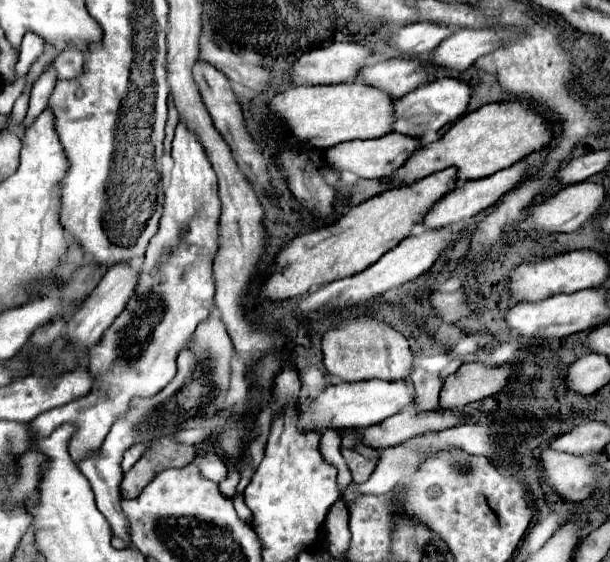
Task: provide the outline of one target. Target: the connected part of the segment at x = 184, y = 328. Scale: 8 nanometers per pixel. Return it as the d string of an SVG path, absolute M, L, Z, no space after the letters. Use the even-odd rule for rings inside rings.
M184 121L176 127L172 157L174 167L166 189L164 215L158 233L148 243L146 263L136 293L130 297L120 317L102 335L100 343L88 351L92 373L100 373L100 385L96 385L92 393L80 397L80 401L72 401L60 409L50 409L30 421L38 435L48 435L62 423L74 423L78 427L78 433L74 433L70 441L70 455L74 461L84 459L100 447L112 423L128 411L128 401L132 397L152 397L172 381L176 375L176 353L190 341L196 325L210 313L208 301L214 299L210 273L218 249L220 217L216 173L208 161L206 149ZM168 245L174 247L170 257L158 265L154 275L148 275L148 271L160 261L162 249Z

